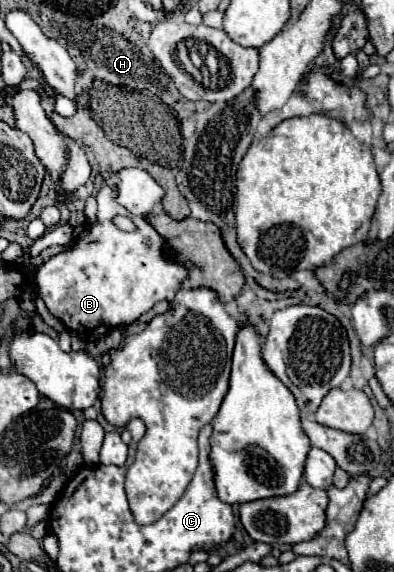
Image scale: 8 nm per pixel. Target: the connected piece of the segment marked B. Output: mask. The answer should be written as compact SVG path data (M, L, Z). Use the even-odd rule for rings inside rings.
M112 182L104 184L96 198L96 222L90 226L86 224L70 250L46 260L32 278L48 312L56 316L66 330L74 330L84 342L96 342L106 338L114 328L136 322L156 302L166 300L172 304L176 292L182 288L180 282L190 274L188 266L170 258L166 238L162 238L154 226L130 214L124 206L118 206ZM116 216L128 216L136 224L136 232L122 232L114 224Z

